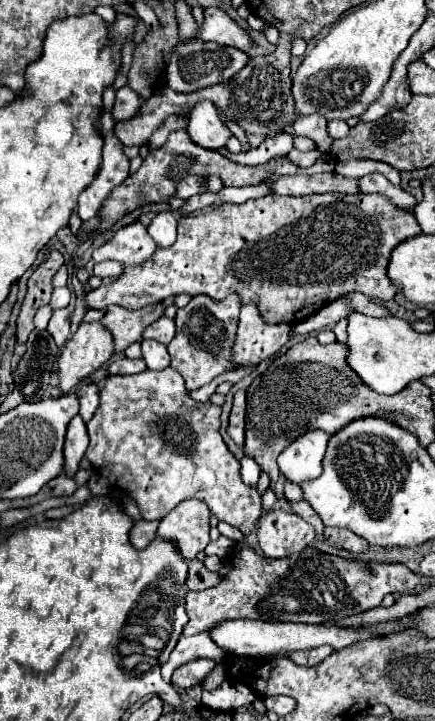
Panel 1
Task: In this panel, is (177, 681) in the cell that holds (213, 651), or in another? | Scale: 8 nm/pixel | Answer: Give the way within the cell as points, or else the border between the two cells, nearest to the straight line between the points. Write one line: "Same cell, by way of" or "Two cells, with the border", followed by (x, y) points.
Two cells, with the border (171, 682), (173, 672), (179, 666), (185, 665), (190, 661), (195, 661), (198, 659), (209, 659), (215, 661), (217, 664)

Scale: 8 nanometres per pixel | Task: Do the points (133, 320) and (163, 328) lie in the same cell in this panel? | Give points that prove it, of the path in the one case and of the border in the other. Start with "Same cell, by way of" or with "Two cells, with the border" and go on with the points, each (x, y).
Two cells, with the border (142, 339), (142, 335), (144, 334), (146, 327), (148, 327), (148, 325), (151, 325), (154, 321), (157, 321), (161, 316), (163, 316)

